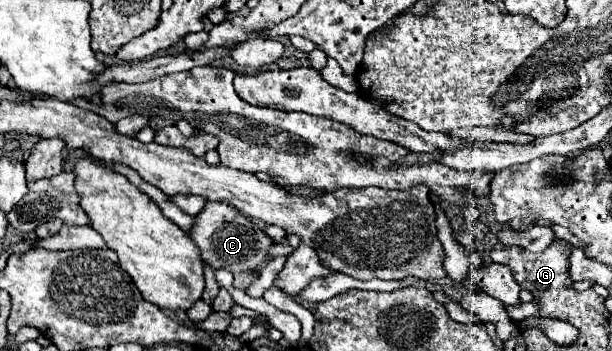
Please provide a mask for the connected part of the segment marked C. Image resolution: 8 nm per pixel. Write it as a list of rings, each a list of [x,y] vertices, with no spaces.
[[[206,203],[204,211],[196,215],[196,223],[192,227],[190,237],[198,243],[202,251],[202,259],[210,263],[214,269],[228,269],[232,273],[242,273],[246,269],[258,267],[266,259],[266,251],[272,245],[272,239],[254,225],[252,219],[234,211],[230,203]]]

